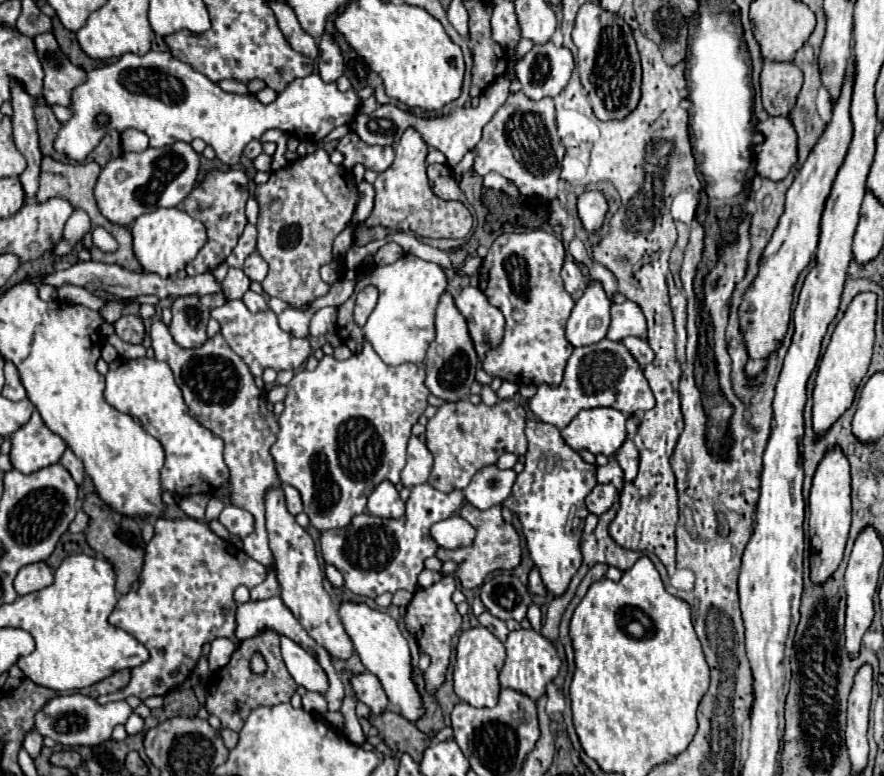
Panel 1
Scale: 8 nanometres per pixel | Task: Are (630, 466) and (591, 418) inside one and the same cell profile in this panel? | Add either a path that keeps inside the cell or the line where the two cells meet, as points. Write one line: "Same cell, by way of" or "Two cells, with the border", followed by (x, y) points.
Two cells, with the border (615, 456), (616, 451), (620, 450), (620, 447), (624, 445), (626, 439), (629, 436)

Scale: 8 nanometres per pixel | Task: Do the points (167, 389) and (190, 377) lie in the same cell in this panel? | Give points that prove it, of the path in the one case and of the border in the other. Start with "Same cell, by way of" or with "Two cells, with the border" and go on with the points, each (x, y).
Two cells, with the border (155, 358), (158, 361), (168, 363), (173, 371), (178, 387), (182, 390), (184, 401), (188, 405), (192, 417), (195, 417), (200, 425), (210, 429)

